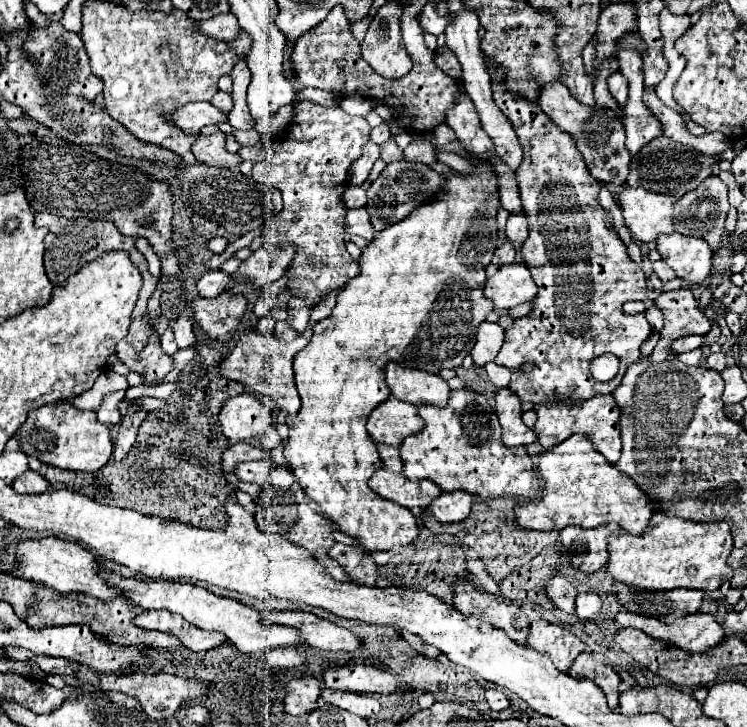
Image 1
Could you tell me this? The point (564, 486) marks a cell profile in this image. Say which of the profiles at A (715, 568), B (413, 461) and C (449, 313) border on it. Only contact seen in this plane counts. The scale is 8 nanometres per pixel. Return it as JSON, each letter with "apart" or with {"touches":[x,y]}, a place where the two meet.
{"A":{"touches":[643,530]},"B":{"touches":[533,499]},"C":"apart"}

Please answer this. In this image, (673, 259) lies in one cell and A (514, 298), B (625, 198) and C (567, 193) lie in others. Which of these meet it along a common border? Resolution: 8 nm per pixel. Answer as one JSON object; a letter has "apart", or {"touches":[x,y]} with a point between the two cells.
{"A":"apart","B":{"touches":[662,233]},"C":"apart"}

